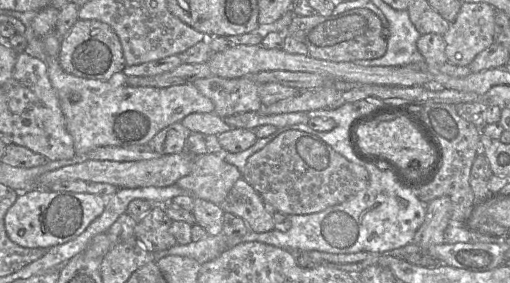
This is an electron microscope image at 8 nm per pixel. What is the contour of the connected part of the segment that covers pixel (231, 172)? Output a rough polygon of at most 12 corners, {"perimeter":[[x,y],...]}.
{"perimeter":[[222,154],[195,156],[176,184],[220,205],[241,177]]}

